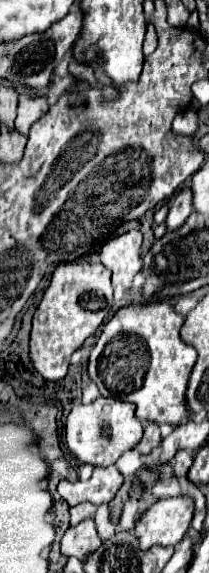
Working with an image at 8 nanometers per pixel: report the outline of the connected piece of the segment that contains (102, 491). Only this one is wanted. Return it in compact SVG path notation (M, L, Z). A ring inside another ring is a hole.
M116 465L94 467L94 473L88 481L70 483L70 481L62 479L58 483L58 493L68 505L78 505L82 501L100 505L100 503L110 503L114 499L122 481L124 479L122 479L120 471L116 469Z

